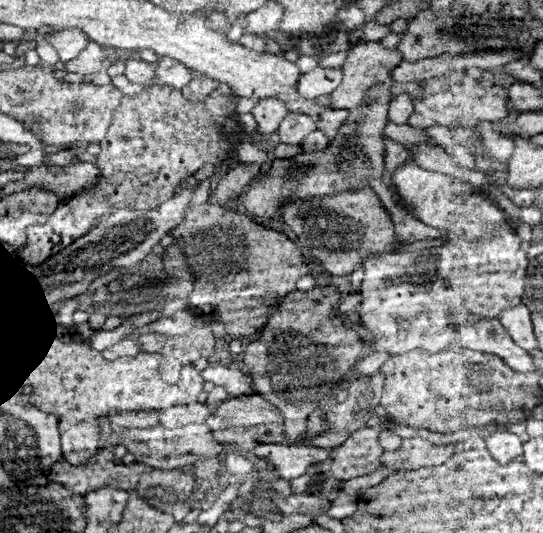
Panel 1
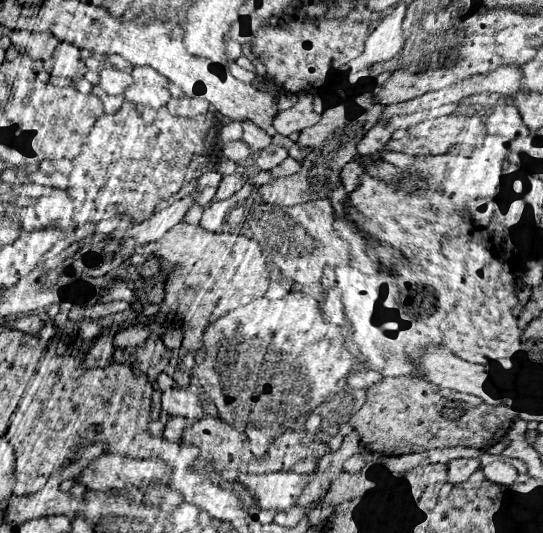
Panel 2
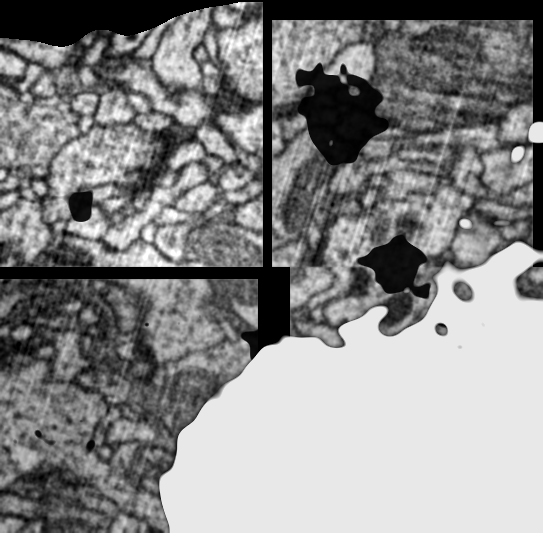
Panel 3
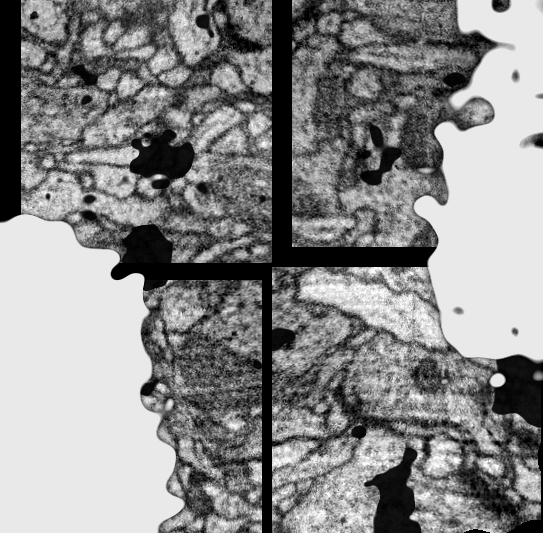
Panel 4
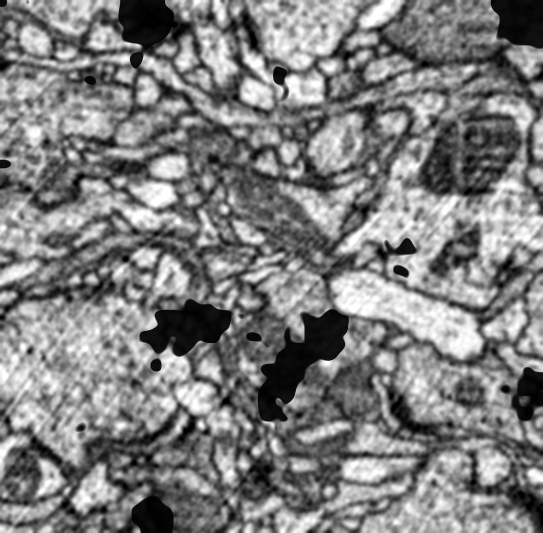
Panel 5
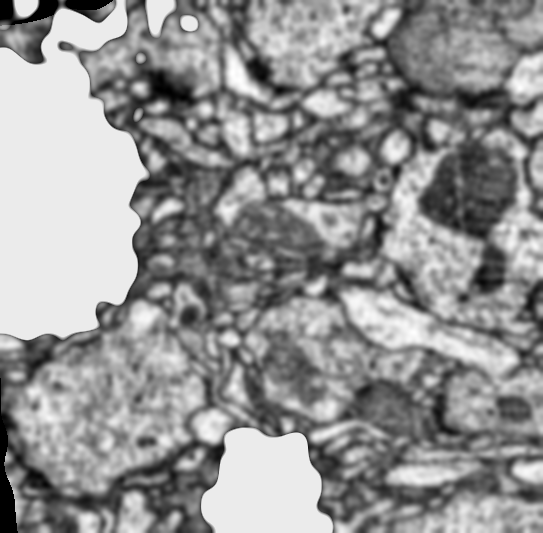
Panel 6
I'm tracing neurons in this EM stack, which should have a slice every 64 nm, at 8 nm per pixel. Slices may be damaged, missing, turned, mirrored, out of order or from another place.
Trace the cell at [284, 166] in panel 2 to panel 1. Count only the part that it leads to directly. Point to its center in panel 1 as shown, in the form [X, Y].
[318, 142]

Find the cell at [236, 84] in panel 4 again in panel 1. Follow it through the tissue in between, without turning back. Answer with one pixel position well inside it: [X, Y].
[271, 112]

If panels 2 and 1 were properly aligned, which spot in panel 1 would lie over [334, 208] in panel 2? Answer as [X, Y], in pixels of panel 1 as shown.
[374, 189]

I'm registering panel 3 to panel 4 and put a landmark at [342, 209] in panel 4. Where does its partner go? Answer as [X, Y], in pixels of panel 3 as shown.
[314, 268]

